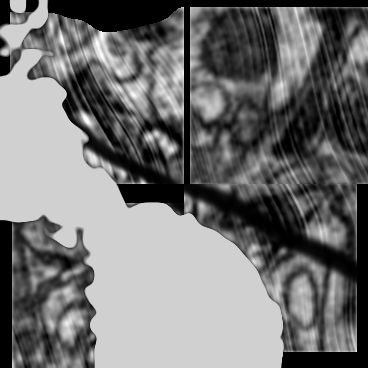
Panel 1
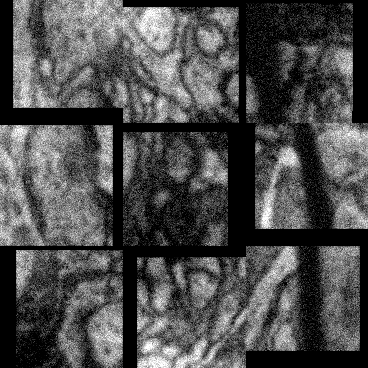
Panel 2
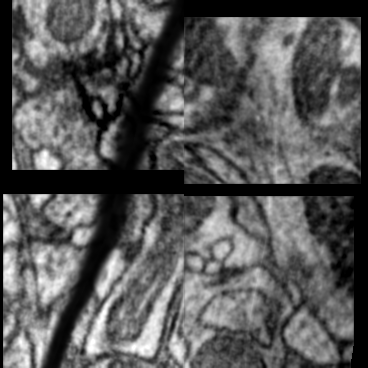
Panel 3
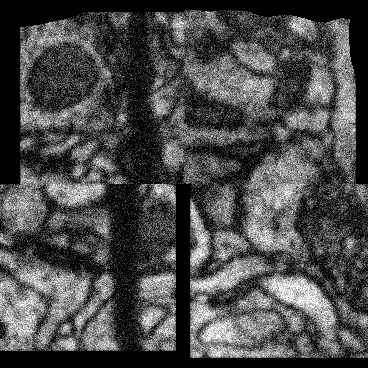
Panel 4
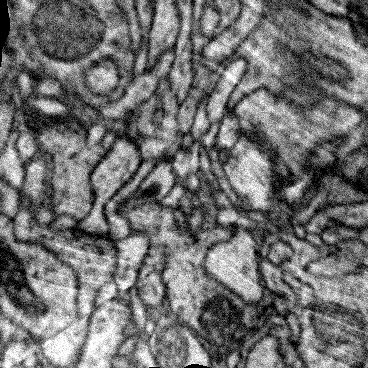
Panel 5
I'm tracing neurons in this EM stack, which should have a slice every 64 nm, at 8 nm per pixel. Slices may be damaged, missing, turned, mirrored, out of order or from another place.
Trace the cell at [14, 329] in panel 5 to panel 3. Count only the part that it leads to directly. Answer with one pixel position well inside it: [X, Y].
[19, 358]

